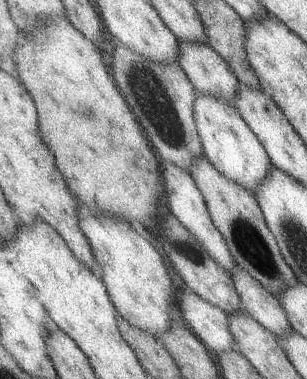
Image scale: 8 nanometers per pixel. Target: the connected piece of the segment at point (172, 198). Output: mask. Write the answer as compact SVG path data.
M161 160L162 181L166 191L167 204L170 214L173 215L191 234L202 244L204 251L216 260L229 274L234 262L228 244L223 235L215 228L210 219L203 195L199 192L197 185L191 175L182 168Z

